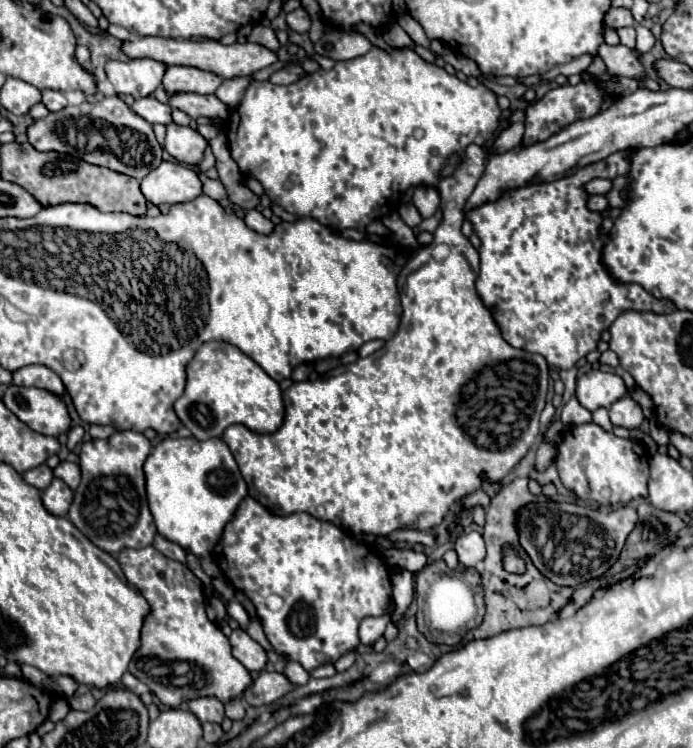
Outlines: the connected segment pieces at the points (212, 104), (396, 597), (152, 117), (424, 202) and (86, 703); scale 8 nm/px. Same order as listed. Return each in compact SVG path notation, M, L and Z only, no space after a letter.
M179 93L177 97L169 97L169 105L185 111L191 119L207 117L207 119L227 119L229 107L213 97L197 97L195 93Z
M397 571L391 581L393 581L393 601L395 601L395 611L391 615L391 621L397 623L413 601L413 575L409 571Z
M143 97L143 99L137 99L133 105L131 105L131 111L137 113L139 117L143 117L145 121L149 121L151 125L155 123L163 123L163 125L169 125L171 123L171 107L153 99L153 97Z
M419 185L419 187L415 187L413 203L419 209L421 217L431 217L437 211L437 207L439 207L439 193L437 193L435 187Z
M79 685L77 691L73 693L73 697L69 699L69 707L77 709L77 711L89 711L89 709L93 709L93 705L95 705L95 697L87 685Z

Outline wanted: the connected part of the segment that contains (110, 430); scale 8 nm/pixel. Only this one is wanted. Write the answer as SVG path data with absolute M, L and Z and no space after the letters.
M92 424L91 429L89 429L89 433L91 433L93 439L107 439L107 437L111 437L115 431L117 431L117 429L115 429L113 425Z

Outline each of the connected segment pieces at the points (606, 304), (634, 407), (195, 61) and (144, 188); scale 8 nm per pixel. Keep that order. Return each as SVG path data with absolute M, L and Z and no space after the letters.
M631 149L617 151L551 183L511 187L499 199L465 213L481 239L479 297L493 309L503 339L511 347L539 353L551 367L575 367L581 357L597 349L601 333L625 311L673 311L669 299L657 299L637 283L621 283L611 277L603 265L603 245L609 241L609 235L601 233L603 215L587 209L585 185L595 177L627 175L631 153Z
M629 395L621 397L619 401L615 401L609 407L609 417L611 417L613 425L625 427L625 429L639 429L645 421L639 403L635 403Z
M139 37L135 41L123 41L121 45L123 53L129 59L155 59L165 65L185 65L185 67L197 67L203 71L211 71L219 77L231 79L239 75L251 75L267 65L273 65L277 61L277 55L269 51L263 45L257 43L233 43L223 45L219 41L187 41L187 39L167 39L167 37Z
M163 161L141 179L141 193L155 207L187 203L201 195L201 181L191 167Z

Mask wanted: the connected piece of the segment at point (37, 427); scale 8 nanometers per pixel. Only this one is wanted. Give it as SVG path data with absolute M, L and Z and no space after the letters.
M9 385L3 395L3 403L9 411L13 411L21 421L25 421L33 431L41 435L57 437L67 433L71 427L67 403L47 389L21 389L17 385Z

